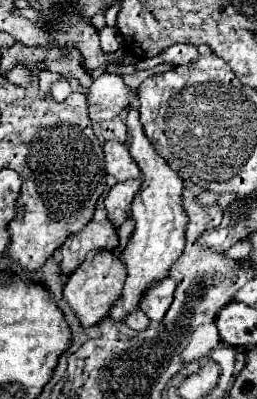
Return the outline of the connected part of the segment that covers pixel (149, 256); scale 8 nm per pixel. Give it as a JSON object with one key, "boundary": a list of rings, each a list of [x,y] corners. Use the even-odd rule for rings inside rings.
{"boundary":[[[130,100],[130,106],[126,108],[126,124],[132,136],[130,154],[136,160],[140,172],[142,172],[142,186],[138,196],[132,200],[132,218],[136,222],[136,230],[130,238],[130,244],[122,252],[122,260],[128,268],[128,278],[122,288],[122,298],[114,304],[110,310],[110,320],[122,322],[130,312],[134,312],[142,300],[142,294],[156,282],[168,276],[172,264],[180,258],[184,252],[184,232],[188,226],[188,216],[184,210],[184,184],[182,178],[154,152],[154,146],[150,146],[150,140],[146,140],[146,134],[142,132],[142,124],[138,120],[138,102]]]}

